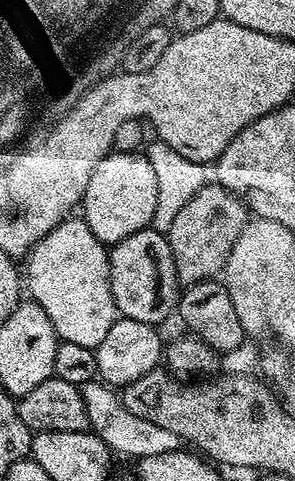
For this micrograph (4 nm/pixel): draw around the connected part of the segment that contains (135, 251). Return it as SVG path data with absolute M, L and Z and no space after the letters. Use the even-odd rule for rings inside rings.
M152 226L143 228L131 237L112 244L109 252L109 280L111 297L118 312L131 321L143 321L154 325L174 314L179 303L179 280L175 273L175 257L171 253L168 238Z

